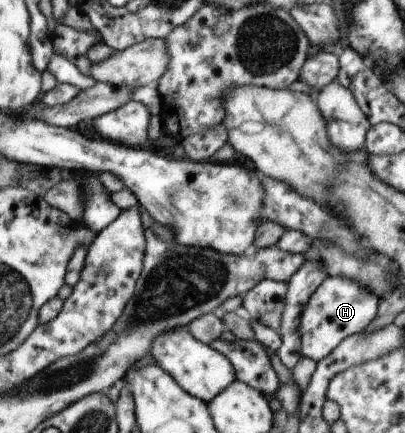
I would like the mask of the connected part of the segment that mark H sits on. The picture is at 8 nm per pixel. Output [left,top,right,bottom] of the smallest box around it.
[299,277,378,362]

